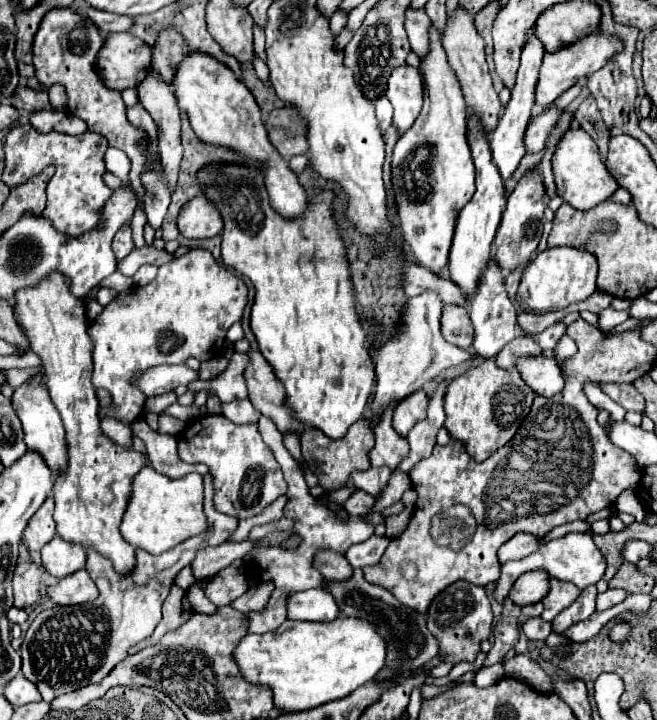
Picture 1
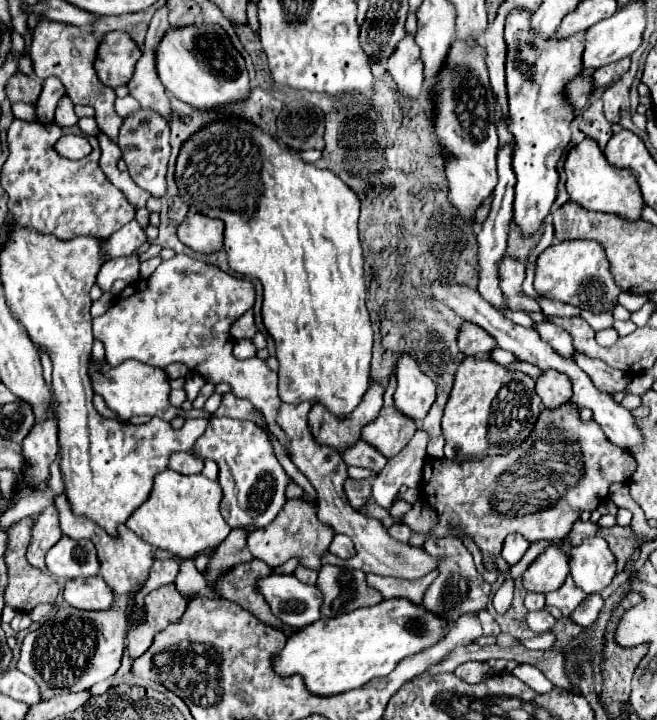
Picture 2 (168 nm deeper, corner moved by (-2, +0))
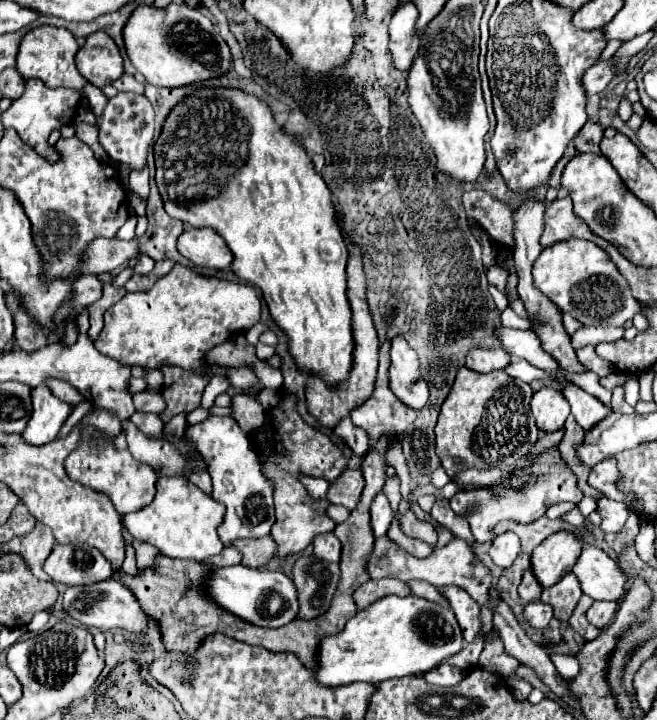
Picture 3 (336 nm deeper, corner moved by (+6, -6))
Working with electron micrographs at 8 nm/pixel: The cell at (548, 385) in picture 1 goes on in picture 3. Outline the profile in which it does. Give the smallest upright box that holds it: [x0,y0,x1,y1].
[532,388,570,432]

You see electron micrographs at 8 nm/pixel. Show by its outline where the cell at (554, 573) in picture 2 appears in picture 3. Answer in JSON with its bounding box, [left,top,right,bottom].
[530,532,580,588]

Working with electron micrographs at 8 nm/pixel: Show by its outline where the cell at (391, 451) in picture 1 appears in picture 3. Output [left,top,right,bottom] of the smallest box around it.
[350,342,416,446]

